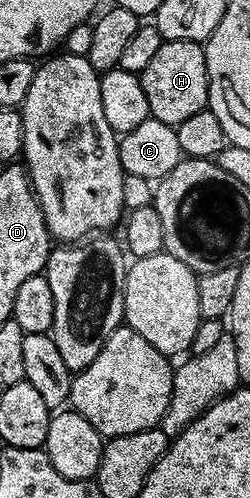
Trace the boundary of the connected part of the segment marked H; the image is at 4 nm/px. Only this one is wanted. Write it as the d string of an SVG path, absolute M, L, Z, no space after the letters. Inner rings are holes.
M174 39L161 42L155 58L139 73L150 116L176 128L187 121L187 117L206 110L209 105L209 62L201 43Z

